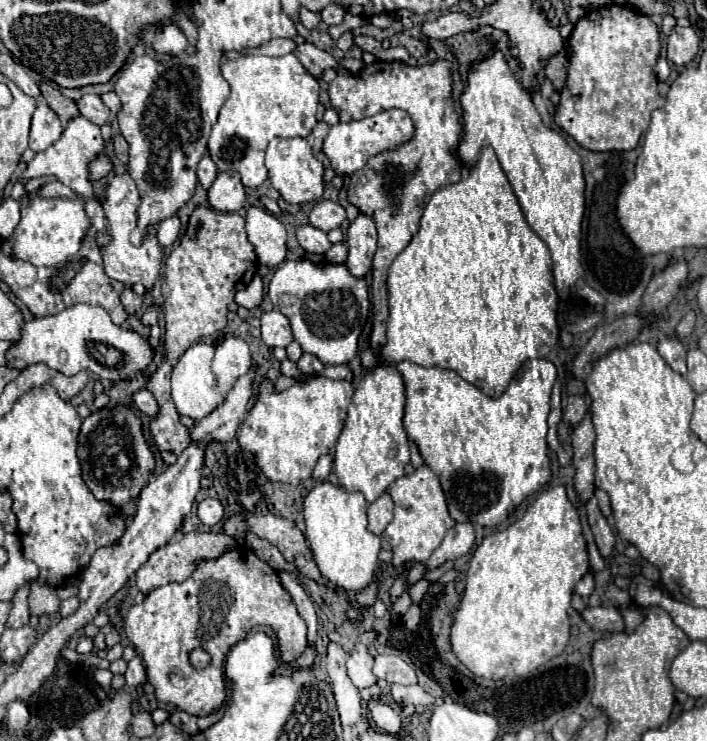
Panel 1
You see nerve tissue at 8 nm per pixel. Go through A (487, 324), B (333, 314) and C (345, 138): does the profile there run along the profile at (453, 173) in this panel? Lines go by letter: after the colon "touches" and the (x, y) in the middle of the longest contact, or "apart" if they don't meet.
A: touches (399, 253)
B: touches (370, 300)
C: touches (384, 150)

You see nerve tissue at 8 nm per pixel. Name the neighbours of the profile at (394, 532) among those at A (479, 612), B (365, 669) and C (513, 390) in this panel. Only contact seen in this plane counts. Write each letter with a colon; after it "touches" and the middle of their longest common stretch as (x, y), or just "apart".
A: apart
B: apart
C: touches (442, 491)

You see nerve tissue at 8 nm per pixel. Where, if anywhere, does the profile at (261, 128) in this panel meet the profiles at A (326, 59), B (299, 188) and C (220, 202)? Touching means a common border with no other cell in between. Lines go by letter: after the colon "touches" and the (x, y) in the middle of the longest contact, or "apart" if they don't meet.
A: touches (304, 66)
B: touches (288, 137)
C: touches (237, 174)

